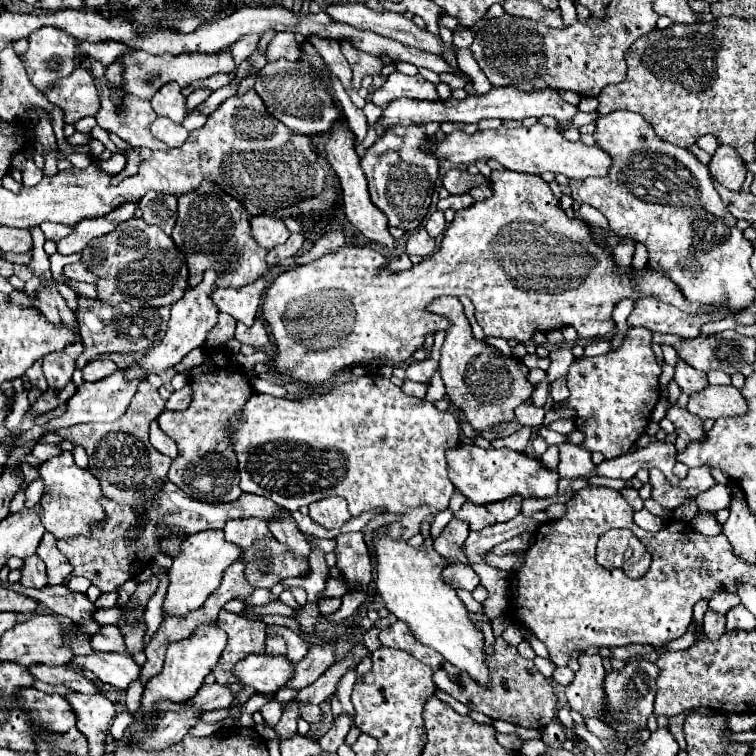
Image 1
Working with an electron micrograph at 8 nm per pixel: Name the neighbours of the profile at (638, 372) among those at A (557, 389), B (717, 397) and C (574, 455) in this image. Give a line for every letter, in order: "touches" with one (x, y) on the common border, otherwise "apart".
A: touches (568, 390)
B: apart
C: touches (586, 449)

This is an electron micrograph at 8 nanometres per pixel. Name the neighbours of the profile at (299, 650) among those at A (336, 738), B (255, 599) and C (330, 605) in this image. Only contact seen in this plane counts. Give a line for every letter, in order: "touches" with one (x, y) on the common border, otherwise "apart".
A: apart
B: apart
C: apart

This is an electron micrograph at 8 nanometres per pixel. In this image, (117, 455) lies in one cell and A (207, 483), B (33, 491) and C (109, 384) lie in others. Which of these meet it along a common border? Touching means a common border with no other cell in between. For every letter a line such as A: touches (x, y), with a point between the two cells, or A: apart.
A: touches (169, 466)
B: apart
C: touches (104, 422)

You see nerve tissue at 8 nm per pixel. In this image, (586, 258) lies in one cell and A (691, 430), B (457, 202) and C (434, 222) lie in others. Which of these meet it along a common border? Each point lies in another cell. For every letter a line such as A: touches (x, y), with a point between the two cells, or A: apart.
A: apart
B: touches (466, 207)
C: touches (444, 231)

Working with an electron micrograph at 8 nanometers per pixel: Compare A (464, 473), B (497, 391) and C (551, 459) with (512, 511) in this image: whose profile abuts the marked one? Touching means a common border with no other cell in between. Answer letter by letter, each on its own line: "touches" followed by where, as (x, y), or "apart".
A: touches (505, 499)
B: apart
C: apart

